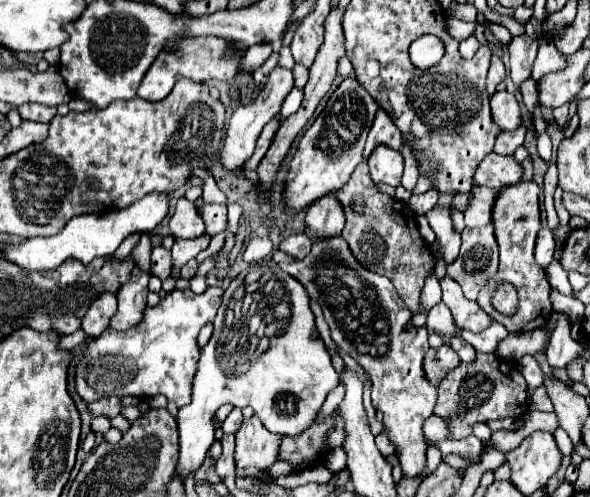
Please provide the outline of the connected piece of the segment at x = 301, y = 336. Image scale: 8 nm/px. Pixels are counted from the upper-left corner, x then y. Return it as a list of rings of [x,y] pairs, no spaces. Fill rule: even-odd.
[[[271,270],[271,276],[265,274],[259,280],[259,290],[245,294],[241,304],[237,300],[233,306],[221,304],[213,326],[213,336],[203,346],[197,362],[193,400],[179,408],[177,414],[181,448],[175,472],[183,480],[187,472],[203,464],[209,446],[215,442],[211,418],[219,406],[251,406],[263,426],[273,434],[297,436],[313,424],[325,396],[339,384],[339,374],[317,332],[309,294],[291,276],[277,278]],[[281,396],[291,396],[291,400],[275,402]]]

